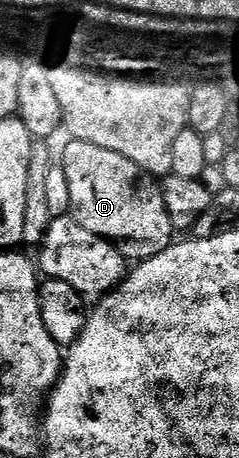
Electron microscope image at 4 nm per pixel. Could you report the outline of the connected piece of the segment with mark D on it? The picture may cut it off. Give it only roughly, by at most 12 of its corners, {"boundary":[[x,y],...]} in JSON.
{"boundary":[[73,140],[74,220],[130,262],[175,243],[161,187],[136,162]]}

